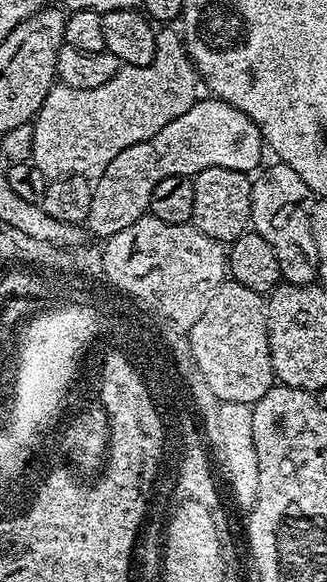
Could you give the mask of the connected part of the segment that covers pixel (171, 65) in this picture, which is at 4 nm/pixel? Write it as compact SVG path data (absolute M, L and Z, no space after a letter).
M163 25L156 33L156 56L152 56L152 64L144 64L143 66L119 65L116 76L112 76L112 80L108 80L108 84L100 84L100 88L81 90L80 88L68 88L61 84L55 84L51 88L44 104L38 109L37 118L32 122L32 160L36 164L36 168L40 168L40 172L44 172L49 179L80 176L89 180L96 180L102 175L104 168L108 168L108 164L112 164L112 160L116 160L116 156L120 156L120 152L124 152L124 148L132 148L132 144L140 144L140 140L148 140L148 136L156 136L156 132L160 132L160 128L164 128L164 124L172 124L172 120L176 120L176 116L184 116L184 112L188 112L188 108L192 108L192 104L197 102L200 97L198 86L200 90L198 72L194 68L193 60L188 56L186 43L182 41L181 33L173 25Z

